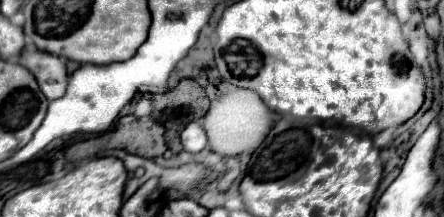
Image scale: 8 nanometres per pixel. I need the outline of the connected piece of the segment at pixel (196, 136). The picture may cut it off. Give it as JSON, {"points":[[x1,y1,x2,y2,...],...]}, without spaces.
{"points":[[190,122,180,134,180,142,182,142,184,152,192,152,192,154,200,152,202,148,206,148,204,128,198,122]]}

